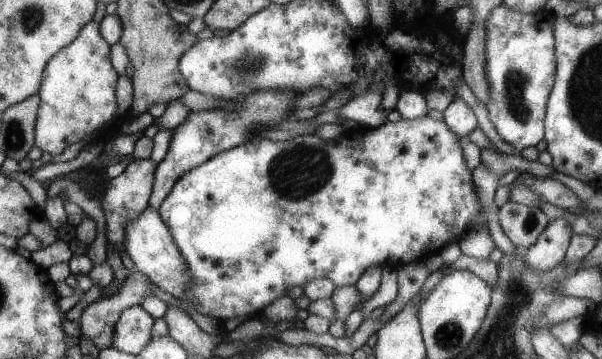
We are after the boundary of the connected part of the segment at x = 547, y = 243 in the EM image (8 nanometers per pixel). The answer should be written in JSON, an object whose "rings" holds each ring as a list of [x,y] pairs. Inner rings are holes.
{"rings":[[[563,217],[555,218],[545,225],[532,245],[521,252],[521,257],[535,272],[545,272],[562,260],[571,238],[570,224]]]}

